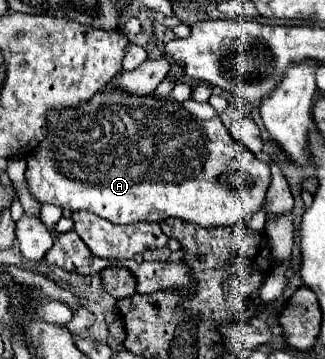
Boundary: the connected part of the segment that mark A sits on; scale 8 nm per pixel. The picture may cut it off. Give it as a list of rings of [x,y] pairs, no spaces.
[[[108,84],[104,90],[96,92],[86,104],[78,106],[78,108],[66,108],[66,110],[48,110],[48,132],[44,136],[44,140],[38,144],[36,152],[32,156],[28,156],[28,168],[26,168],[26,184],[28,190],[32,194],[32,198],[36,198],[40,204],[54,204],[60,206],[64,210],[88,210],[92,214],[98,214],[114,224],[134,224],[140,220],[148,220],[148,222],[162,222],[166,218],[182,218],[186,222],[194,222],[198,226],[210,228],[210,226],[234,226],[238,220],[244,220],[248,216],[252,216],[260,204],[266,198],[266,190],[270,184],[270,168],[268,164],[256,160],[256,156],[244,148],[244,144],[240,144],[238,140],[232,140],[232,134],[226,130],[226,126],[222,124],[220,118],[212,118],[212,120],[194,120],[188,118],[190,112],[186,112],[172,96],[168,98],[156,98],[154,94],[148,96],[136,96],[136,94],[128,94],[120,88],[114,88],[112,84]]]

